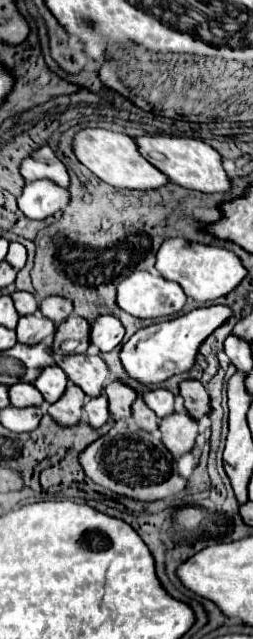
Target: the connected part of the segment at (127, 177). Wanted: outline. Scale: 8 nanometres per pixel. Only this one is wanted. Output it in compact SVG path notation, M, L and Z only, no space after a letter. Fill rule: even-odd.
M83 129L73 139L73 151L91 173L119 189L157 189L165 183L171 183L165 175L161 175L161 171L157 171L157 167L147 163L147 159L137 151L135 139L125 133L107 129Z

